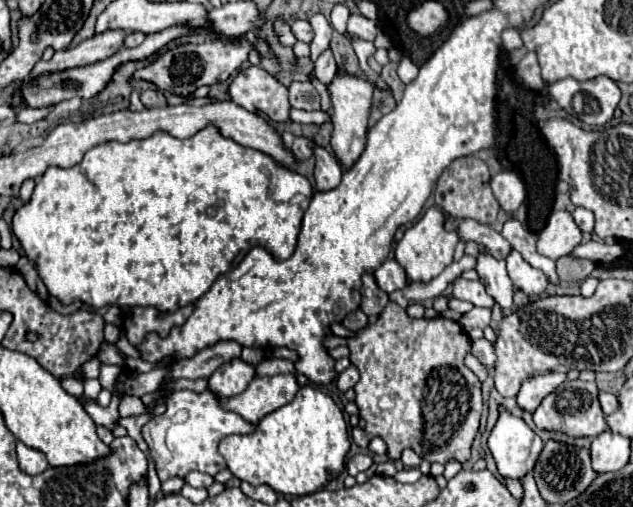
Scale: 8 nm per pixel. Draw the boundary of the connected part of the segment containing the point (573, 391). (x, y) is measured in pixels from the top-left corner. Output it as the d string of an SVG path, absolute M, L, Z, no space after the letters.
M566 381L562 385L558 385L558 389L554 393L550 393L534 411L534 423L538 429L546 429L546 431L562 431L574 437L594 437L600 435L602 431L608 429L606 421L604 421L604 413L600 409L598 403L598 387L592 381Z

